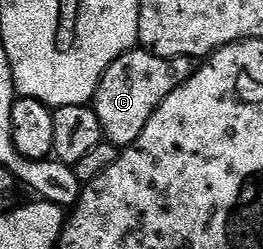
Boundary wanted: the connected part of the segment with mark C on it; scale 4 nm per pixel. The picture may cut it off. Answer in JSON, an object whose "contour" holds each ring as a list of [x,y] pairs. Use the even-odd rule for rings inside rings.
{"contour":[[[142,49],[127,51],[117,57],[117,61],[113,61],[109,69],[105,69],[93,100],[97,121],[101,121],[104,140],[120,149],[137,141],[145,125],[149,125],[149,117],[157,113],[159,106],[165,101],[165,97],[173,93],[173,89],[189,81],[196,66],[196,60],[189,57],[166,59]]]}

